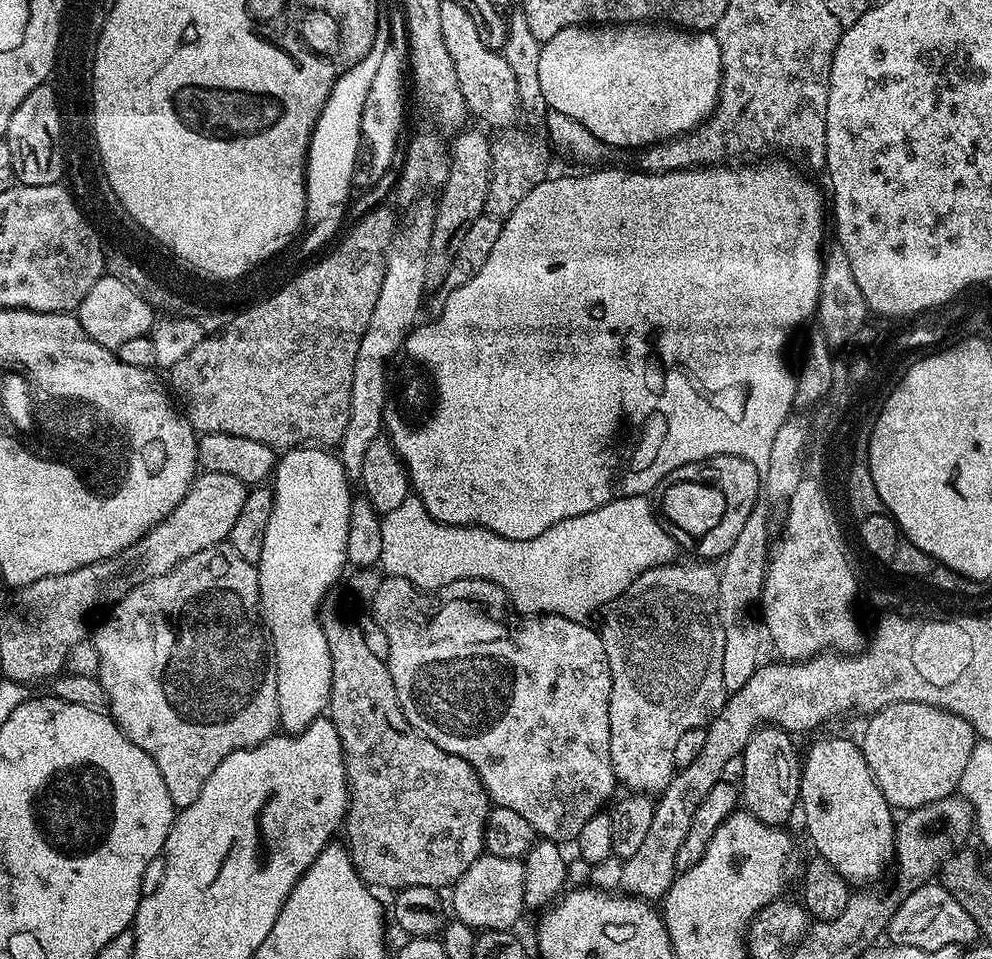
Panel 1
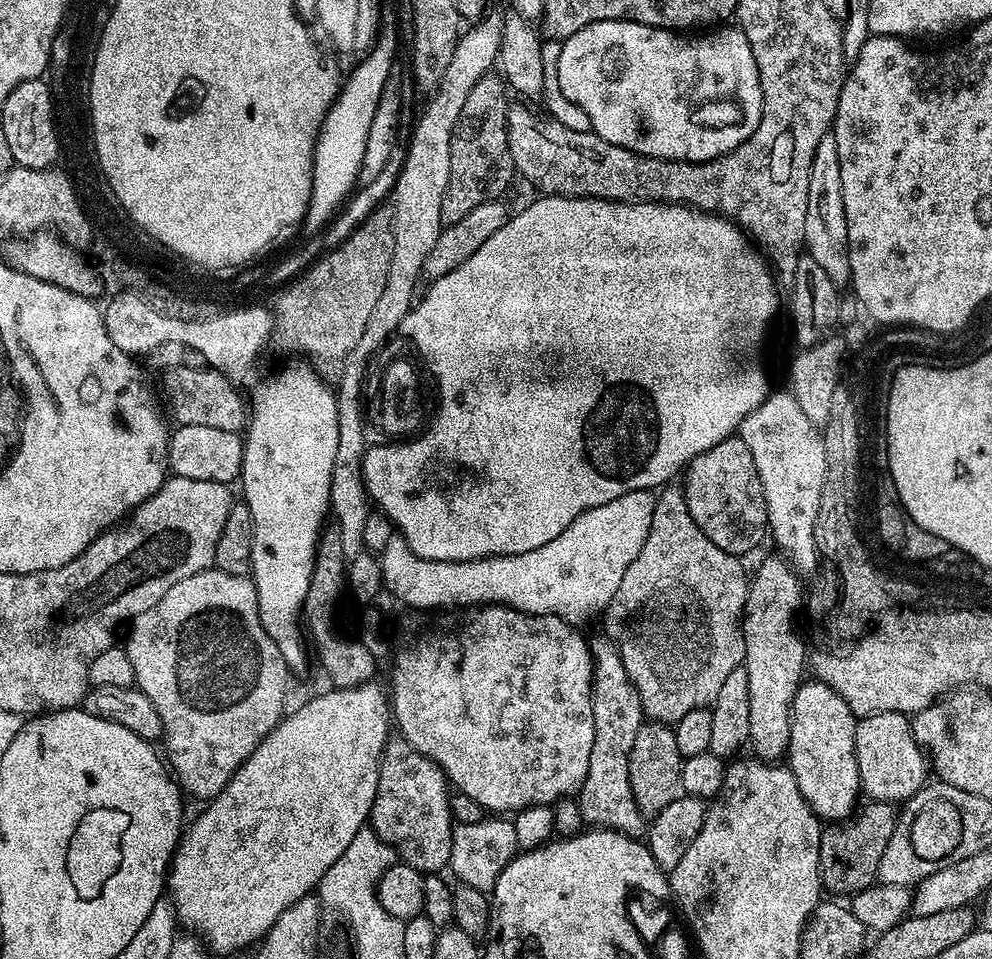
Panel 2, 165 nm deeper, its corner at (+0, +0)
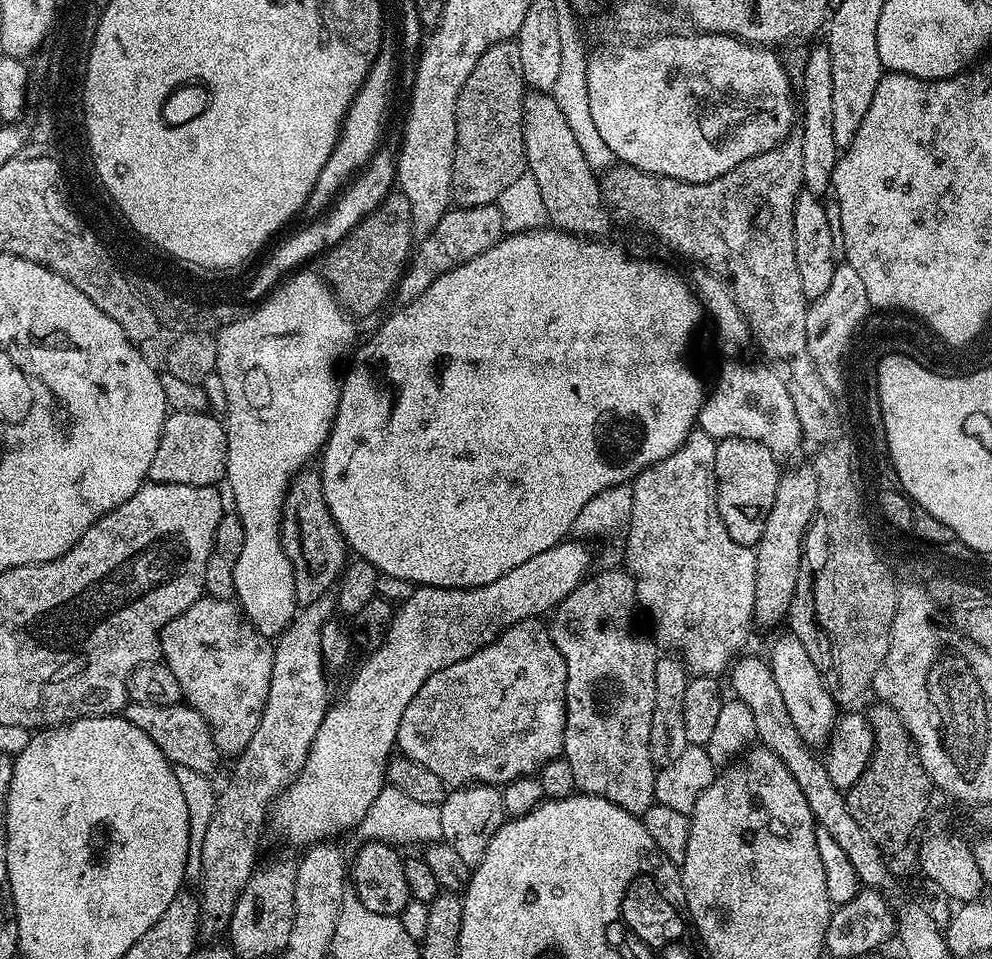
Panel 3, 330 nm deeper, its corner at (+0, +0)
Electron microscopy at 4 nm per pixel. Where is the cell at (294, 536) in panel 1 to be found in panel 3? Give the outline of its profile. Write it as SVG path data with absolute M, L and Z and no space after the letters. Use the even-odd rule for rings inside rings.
M308 270L297 271L291 278L285 279L283 283L273 288L267 296L263 297L251 311L215 333L216 349L218 350L215 375L217 377L220 376L220 384L224 387L224 400L228 403L228 420L226 419L224 430L226 442L228 443L226 446L224 480L226 485L228 484L229 490L232 491L232 500L236 503L234 511L236 517L242 522L242 530L246 534L246 542L242 542L242 555L238 558L238 566L234 566L235 599L238 601L240 609L242 609L245 616L248 617L249 624L269 638L279 637L298 611L296 595L294 594L292 563L290 558L286 558L286 550L280 541L280 518L284 514L284 496L288 493L288 485L296 477L297 472L302 468L309 467L321 455L324 443L328 440L332 423L336 417L336 407L340 401L340 384L338 383L338 376L336 380L335 372L336 363L347 354L348 347L350 347L350 352L353 345L357 343L356 328L352 325L354 323L353 317L341 308L340 301L337 300L331 288L328 287L328 281L324 279L319 271L304 271Z

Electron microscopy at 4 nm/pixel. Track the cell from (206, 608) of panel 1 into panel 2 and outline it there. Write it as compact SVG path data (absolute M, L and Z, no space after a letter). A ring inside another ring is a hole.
M215 566L202 570L198 574L190 574L190 578L182 578L182 582L174 582L166 594L162 594L162 602L158 606L150 606L142 614L138 614L130 621L128 632L128 644L126 651L130 658L130 666L134 666L136 675L135 687L154 702L154 710L160 712L160 717L164 719L166 725L166 735L163 737L162 744L168 747L166 760L178 781L179 787L185 793L188 792L196 800L207 802L213 800L223 788L230 782L230 778L254 754L254 750L280 723L285 715L284 699L288 696L288 676L290 669L288 663L282 658L282 650L274 646L274 638L266 634L266 626L262 626L262 618L258 614L258 594L256 593L256 583L253 582L251 575L239 576L238 574L226 574L221 568Z

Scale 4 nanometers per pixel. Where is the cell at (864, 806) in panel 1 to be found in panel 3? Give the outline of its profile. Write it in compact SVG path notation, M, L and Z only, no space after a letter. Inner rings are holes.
M785 634L776 636L766 653L768 665L772 668L774 682L778 682L778 690L782 694L782 702L786 702L786 710L798 734L810 746L827 745L838 719L838 705L832 697L832 690L824 682L824 676L816 669L816 663L810 658L806 646L797 636Z

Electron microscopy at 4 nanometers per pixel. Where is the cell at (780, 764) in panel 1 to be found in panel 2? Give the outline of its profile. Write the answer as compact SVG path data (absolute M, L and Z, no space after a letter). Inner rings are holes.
M781 555L768 556L756 568L756 573L753 571L750 576L750 583L748 586L748 597L744 603L744 614L740 621L740 629L744 635L744 663L742 667L746 670L749 676L749 700L750 700L750 730L747 743L752 746L756 752L755 755L759 759L767 760L769 762L776 762L787 753L788 743L790 742L790 722L792 721L792 703L794 702L794 694L801 686L802 677L800 675L806 672L806 652L804 656L804 644L800 641L800 632L796 629L796 611L801 611L802 601L805 599L805 591L800 590L800 582L798 574L794 568Z

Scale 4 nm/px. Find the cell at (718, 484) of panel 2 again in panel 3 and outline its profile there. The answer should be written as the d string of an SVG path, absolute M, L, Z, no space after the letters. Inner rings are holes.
M724 436L717 443L714 454L716 471L716 505L718 514L726 526L726 534L734 542L754 546L762 538L766 526L766 514L774 506L774 494L778 490L781 465L778 457L762 442L744 440L741 436Z

